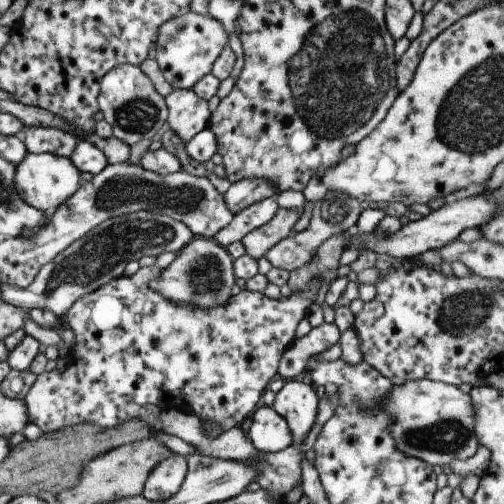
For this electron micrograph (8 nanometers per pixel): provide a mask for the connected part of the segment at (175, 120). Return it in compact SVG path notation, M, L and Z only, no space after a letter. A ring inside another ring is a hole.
M174 89L164 97L167 108L166 124L187 143L198 132L208 128L211 111L207 102L190 89Z

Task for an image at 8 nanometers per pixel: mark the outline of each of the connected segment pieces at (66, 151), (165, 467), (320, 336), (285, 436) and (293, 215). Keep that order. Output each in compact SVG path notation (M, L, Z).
M24 126L21 128L21 140L27 153L51 153L55 156L69 157L77 139L67 132L57 128L36 128L35 126Z
M172 453L157 462L145 478L141 495L147 501L161 502L179 491L187 470L185 457Z
M334 323L313 327L303 338L295 338L281 356L276 374L281 378L295 378L298 373L306 369L307 360L328 350L338 343L340 338L339 330Z
M260 405L250 417L252 420L247 436L257 451L275 453L291 445L289 428L273 408Z
M278 208L268 223L251 230L251 233L245 234L241 238L240 242L245 247L247 255L255 261L265 256L265 252L271 246L275 246L277 242L293 233L292 229L298 218L299 214L297 212Z

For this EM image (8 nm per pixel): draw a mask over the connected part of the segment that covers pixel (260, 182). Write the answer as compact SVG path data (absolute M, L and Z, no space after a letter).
M243 178L230 184L229 189L223 194L227 213L232 216L239 210L251 204L261 202L265 198L276 195L275 188L265 178Z

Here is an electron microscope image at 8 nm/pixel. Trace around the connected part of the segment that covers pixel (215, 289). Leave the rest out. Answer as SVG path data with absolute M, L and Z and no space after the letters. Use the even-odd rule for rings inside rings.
M195 237L179 252L169 266L159 270L159 278L153 278L147 288L161 294L161 298L175 304L191 304L197 308L223 306L229 300L230 290L236 277L232 270L234 260L226 249L217 245L211 238Z

